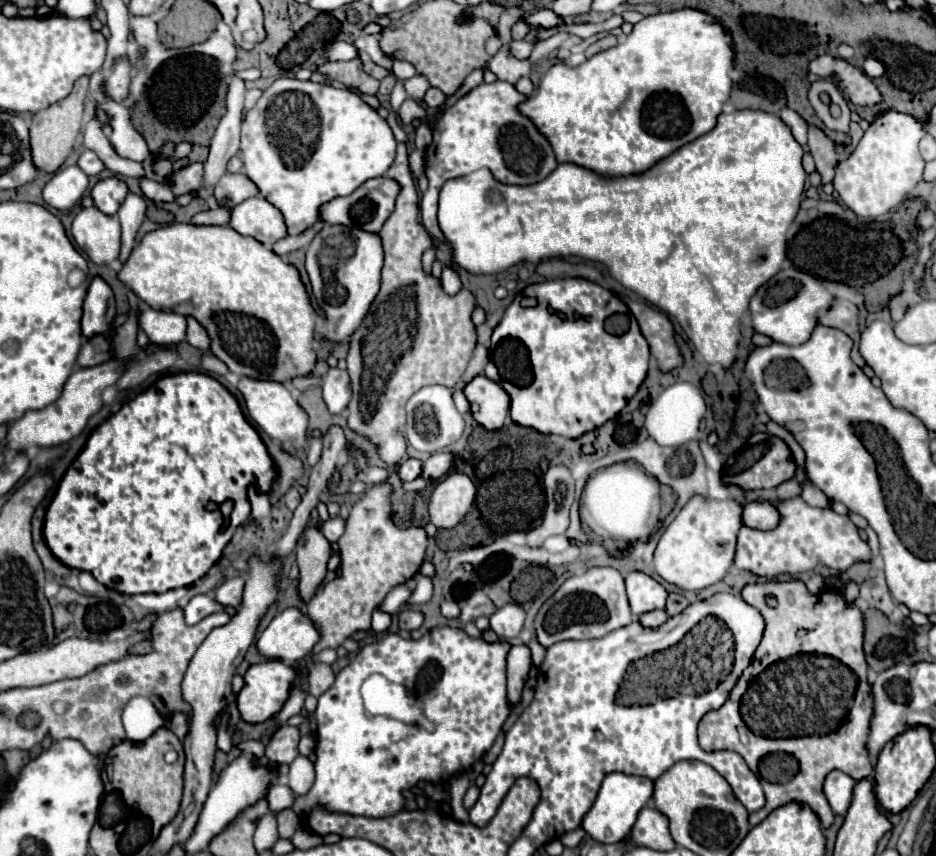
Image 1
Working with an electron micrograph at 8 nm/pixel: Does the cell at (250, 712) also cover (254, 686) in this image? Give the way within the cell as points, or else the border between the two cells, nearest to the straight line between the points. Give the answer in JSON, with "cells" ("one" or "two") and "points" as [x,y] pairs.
{"cells":"one","points":[[255,699]]}

